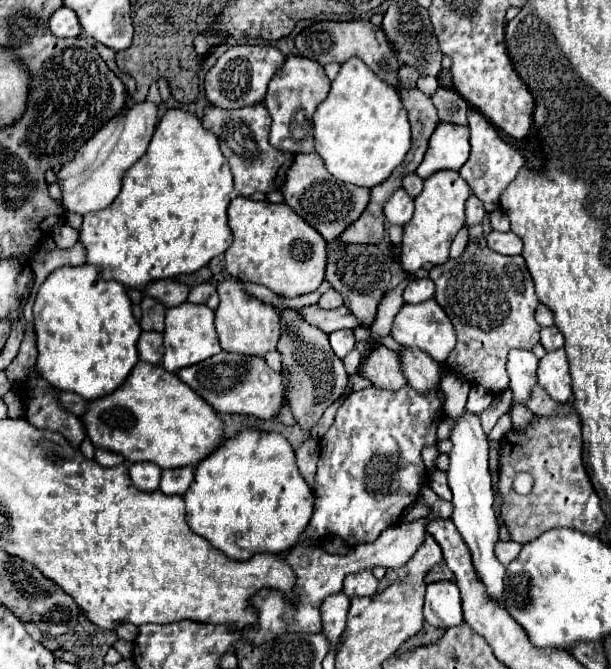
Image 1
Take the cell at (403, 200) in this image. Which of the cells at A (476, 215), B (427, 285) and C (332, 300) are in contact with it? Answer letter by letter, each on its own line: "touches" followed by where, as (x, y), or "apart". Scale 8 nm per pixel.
A: apart
B: apart
C: apart

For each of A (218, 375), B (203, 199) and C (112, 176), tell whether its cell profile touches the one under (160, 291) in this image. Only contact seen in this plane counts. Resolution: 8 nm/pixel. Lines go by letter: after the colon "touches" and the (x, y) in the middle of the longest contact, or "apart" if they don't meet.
A: apart
B: touches (159, 279)
C: apart

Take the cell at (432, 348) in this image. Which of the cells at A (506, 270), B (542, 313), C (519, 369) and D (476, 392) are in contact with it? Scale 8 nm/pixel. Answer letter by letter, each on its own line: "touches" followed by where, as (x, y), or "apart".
A: touches (451, 323)
B: apart
C: apart
D: apart

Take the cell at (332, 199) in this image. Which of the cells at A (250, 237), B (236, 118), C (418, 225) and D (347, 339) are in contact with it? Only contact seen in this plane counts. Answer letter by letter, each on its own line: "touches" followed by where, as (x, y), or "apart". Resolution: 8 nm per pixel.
A: touches (306, 221)
B: touches (287, 172)
C: apart
D: apart

